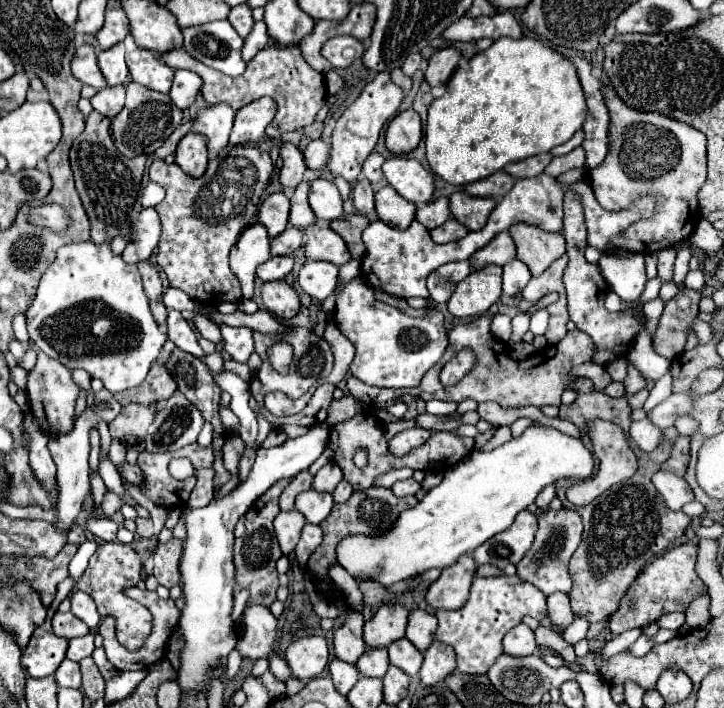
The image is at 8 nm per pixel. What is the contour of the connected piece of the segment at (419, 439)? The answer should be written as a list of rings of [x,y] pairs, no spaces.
[[[413,427],[413,429],[403,429],[399,431],[391,441],[389,441],[389,449],[393,455],[405,455],[411,449],[423,445],[427,439],[431,437],[431,431],[421,429],[421,427]]]

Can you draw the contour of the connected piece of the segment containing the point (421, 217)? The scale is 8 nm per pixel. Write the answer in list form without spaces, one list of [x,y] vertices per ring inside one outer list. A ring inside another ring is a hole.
[[[439,197],[437,201],[431,201],[417,209],[417,221],[421,221],[427,229],[435,229],[443,225],[449,219],[449,203],[447,197]]]

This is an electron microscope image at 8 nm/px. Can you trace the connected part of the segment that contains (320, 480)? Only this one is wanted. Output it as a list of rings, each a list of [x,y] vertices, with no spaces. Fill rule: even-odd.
[[[327,463],[325,467],[319,469],[319,473],[313,479],[313,489],[315,491],[333,491],[337,483],[343,479],[343,471],[335,463]]]

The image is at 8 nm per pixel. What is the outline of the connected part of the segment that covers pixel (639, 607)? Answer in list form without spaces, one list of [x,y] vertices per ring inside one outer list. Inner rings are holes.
[[[691,541],[675,545],[665,555],[661,555],[659,559],[649,563],[635,579],[635,585],[631,585],[629,597],[625,597],[625,603],[621,603],[617,607],[617,611],[609,617],[611,633],[619,635],[627,629],[645,627],[649,623],[655,623],[665,613],[685,611],[689,607],[689,603],[693,601],[693,597],[701,591],[701,585],[703,585],[703,581],[699,579],[699,575],[695,571],[695,563],[697,563],[697,545]],[[631,597],[639,597],[639,601],[635,605],[629,605]]]

